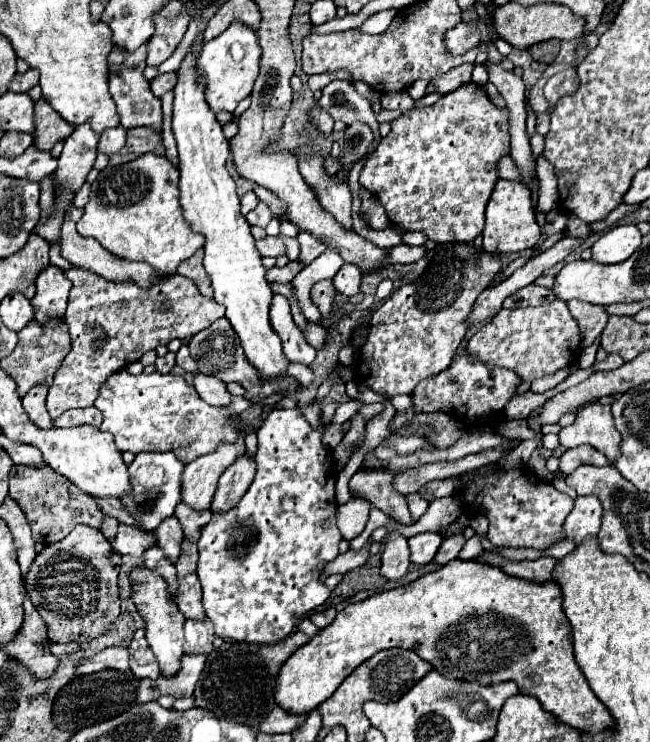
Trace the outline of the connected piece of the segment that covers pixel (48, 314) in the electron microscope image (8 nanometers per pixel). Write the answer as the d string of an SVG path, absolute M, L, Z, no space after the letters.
M49 264L35 280L37 294L31 304L35 308L35 320L45 324L49 318L63 316L67 310L67 296L71 290L71 280L67 280L65 272L53 264Z

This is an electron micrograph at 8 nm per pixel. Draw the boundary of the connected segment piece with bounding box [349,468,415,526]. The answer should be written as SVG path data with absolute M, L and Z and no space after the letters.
M361 468L349 482L353 492L365 496L373 506L383 510L387 516L397 520L403 526L413 524L415 520L409 514L407 500L393 488L393 474L387 470L369 470Z

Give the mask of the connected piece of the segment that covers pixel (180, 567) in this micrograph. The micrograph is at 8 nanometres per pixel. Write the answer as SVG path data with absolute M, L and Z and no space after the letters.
M183 540L179 562L175 562L177 568L177 606L185 614L185 618L193 620L205 620L203 604L201 604L201 584L195 576L195 564L199 560L197 544Z

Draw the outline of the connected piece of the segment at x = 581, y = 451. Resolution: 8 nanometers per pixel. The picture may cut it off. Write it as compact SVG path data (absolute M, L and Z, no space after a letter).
M577 446L567 450L561 456L561 464L559 464L559 472L563 474L571 474L575 468L583 466L583 464L593 464L593 466L607 466L611 464L607 460L607 456L603 456L599 450L591 448L591 446Z

